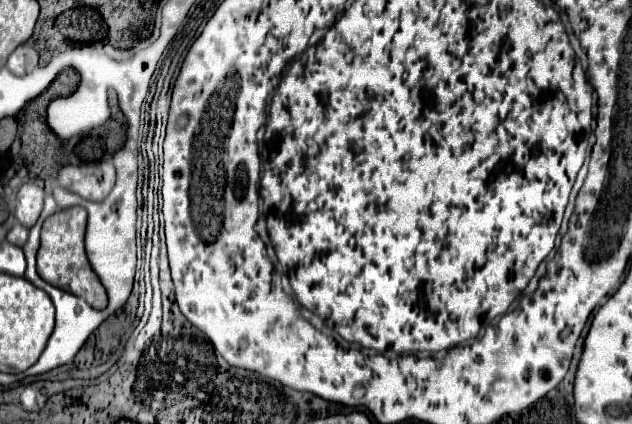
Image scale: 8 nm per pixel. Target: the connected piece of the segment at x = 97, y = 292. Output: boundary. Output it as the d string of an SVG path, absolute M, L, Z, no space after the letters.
M83 207L61 209L53 213L51 217L47 217L41 229L41 247L37 253L37 273L47 283L85 299L91 307L105 309L107 307L105 287L101 285L99 277L91 269L87 255L85 255L85 247L83 247L85 225L87 225L87 211Z

